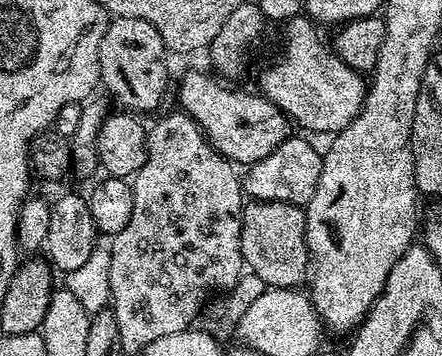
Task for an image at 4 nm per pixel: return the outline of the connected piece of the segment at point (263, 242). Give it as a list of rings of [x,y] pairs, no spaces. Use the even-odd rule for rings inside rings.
[[[250,201],[241,211],[241,251],[246,267],[253,269],[259,281],[265,282],[261,284],[300,287],[311,270],[304,209],[286,202]]]

